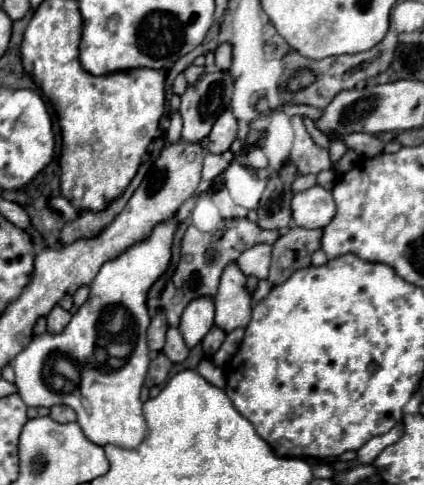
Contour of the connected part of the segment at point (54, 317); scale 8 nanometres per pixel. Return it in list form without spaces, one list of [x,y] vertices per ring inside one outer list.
[[[54,306],[48,314],[48,332],[54,332],[54,334],[62,332],[64,326],[70,322],[70,318],[72,318],[72,314],[68,310],[64,310],[60,306]]]

